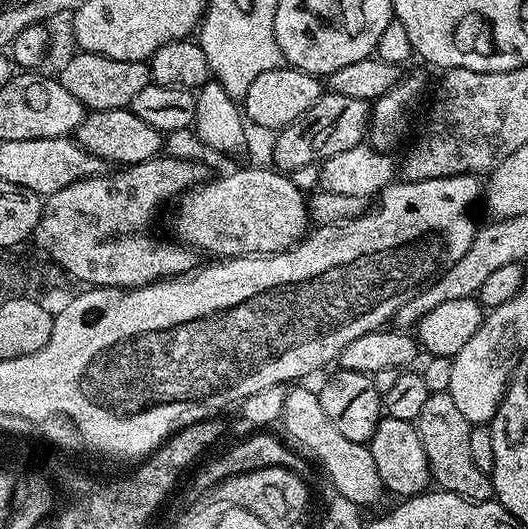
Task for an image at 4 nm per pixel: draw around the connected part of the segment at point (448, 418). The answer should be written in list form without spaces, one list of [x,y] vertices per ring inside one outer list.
[[[448,391],[428,395],[414,423],[418,438],[422,438],[422,450],[426,450],[426,462],[437,489],[458,494],[475,504],[493,499],[491,475],[480,470],[470,454],[470,434],[474,425],[466,418],[466,414],[462,414],[462,410],[458,410]]]

